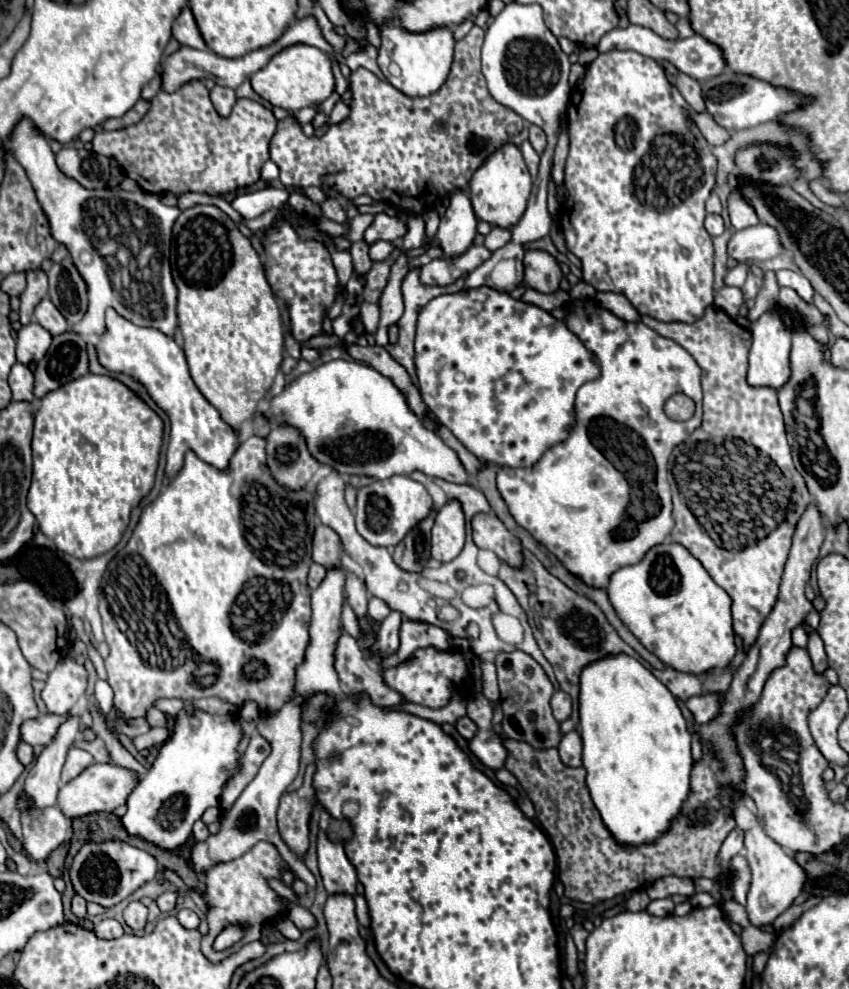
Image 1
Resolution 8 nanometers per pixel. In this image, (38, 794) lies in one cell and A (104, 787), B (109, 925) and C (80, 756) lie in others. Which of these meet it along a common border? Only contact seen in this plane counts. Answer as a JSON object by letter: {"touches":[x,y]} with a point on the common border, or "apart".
{"A":{"touches":[57,795]},"B":"apart","C":{"touches":[64,763]}}

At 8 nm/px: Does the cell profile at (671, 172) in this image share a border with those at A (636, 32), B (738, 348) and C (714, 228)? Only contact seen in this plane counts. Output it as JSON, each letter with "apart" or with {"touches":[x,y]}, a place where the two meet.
{"A":{"touches":[633,51]},"B":{"touches":[677,321]},"C":{"touches":[705,228]}}

